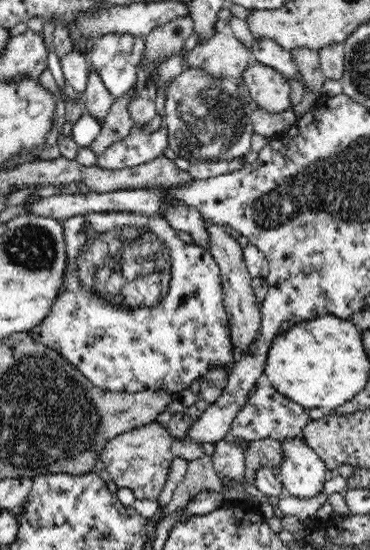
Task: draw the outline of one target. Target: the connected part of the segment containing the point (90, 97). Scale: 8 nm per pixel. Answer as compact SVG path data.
M90 66L88 70L88 84L86 90L80 94L85 101L88 113L94 115L101 124L106 124L106 116L110 114L110 106L114 104L114 97L109 90L103 85L99 74Z

